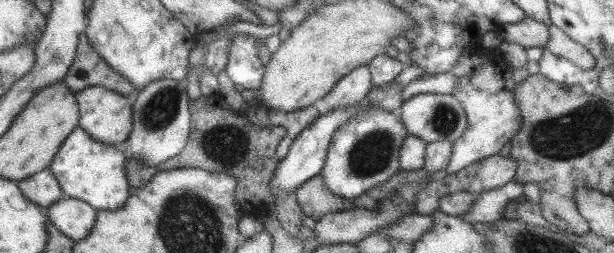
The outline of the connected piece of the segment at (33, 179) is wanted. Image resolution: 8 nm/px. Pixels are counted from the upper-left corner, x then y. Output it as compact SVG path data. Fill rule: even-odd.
M49 168L17 181L17 186L25 198L45 208L65 197Z

